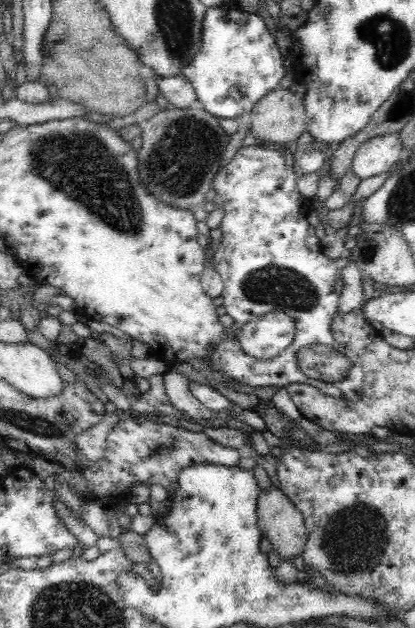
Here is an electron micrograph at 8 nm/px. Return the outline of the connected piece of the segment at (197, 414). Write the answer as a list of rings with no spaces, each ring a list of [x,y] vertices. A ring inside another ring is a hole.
[[[168,369],[168,371],[163,374],[163,378],[166,395],[168,395],[174,407],[178,408],[184,415],[205,421],[217,418],[215,411],[210,411],[210,409],[204,407],[204,405],[189,392],[187,388],[189,381],[186,376],[180,376],[180,374],[176,374],[176,372]]]

